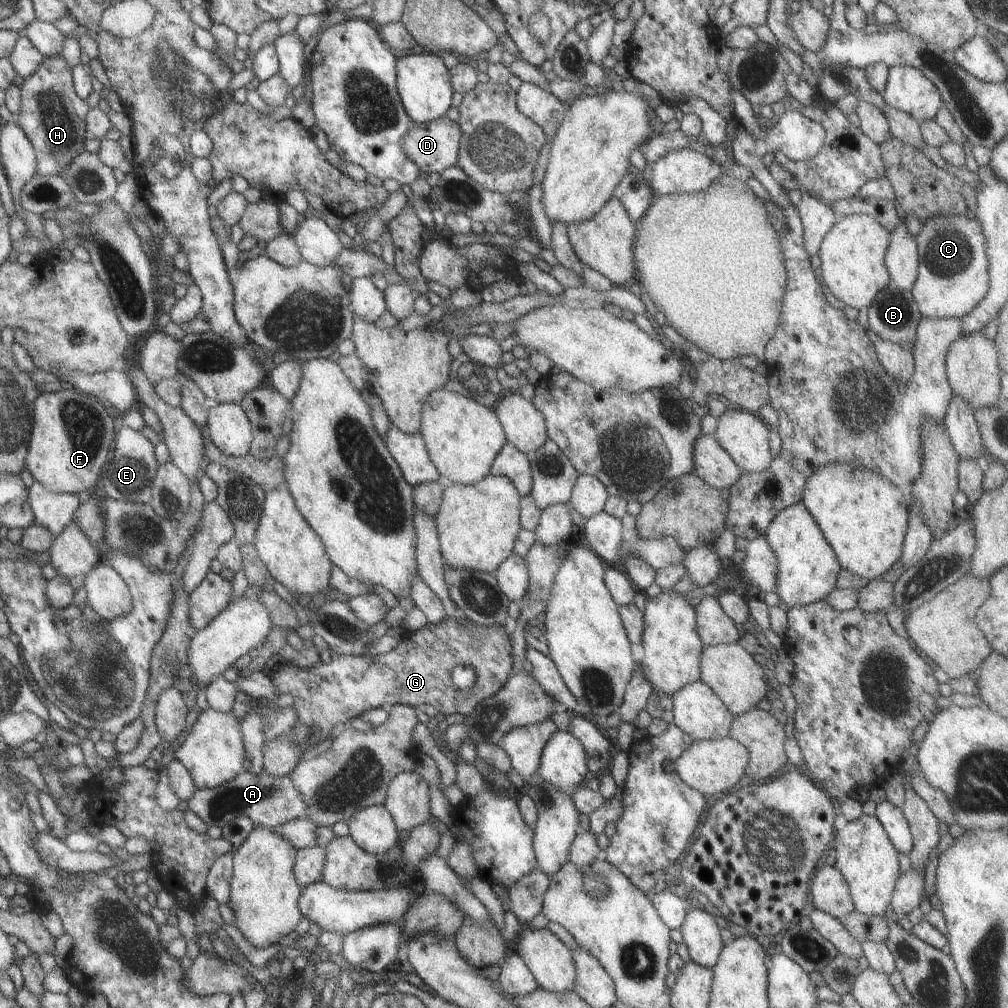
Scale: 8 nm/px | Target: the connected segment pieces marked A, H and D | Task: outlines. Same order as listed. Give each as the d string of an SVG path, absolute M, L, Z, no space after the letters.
M243 770L231 780L223 782L222 785L210 789L197 789L193 796L183 802L182 809L195 812L207 828L213 825L221 828L232 818L245 815L251 820L254 828L272 829L275 825L280 825L288 820L302 818L305 815L306 804L304 800L301 800L287 775L278 777L267 774L263 770L257 774Z
M61 55L43 57L39 66L21 82L20 107L17 114L17 122L25 133L27 140L33 147L36 158L35 175L59 175L66 169L73 157L83 150L82 144L86 134L84 129L84 116L89 110L84 99L80 99L73 90L70 67L65 63Z
M440 116L423 124L411 123L400 143L403 154L423 172L441 172L453 166L460 130L456 121Z

